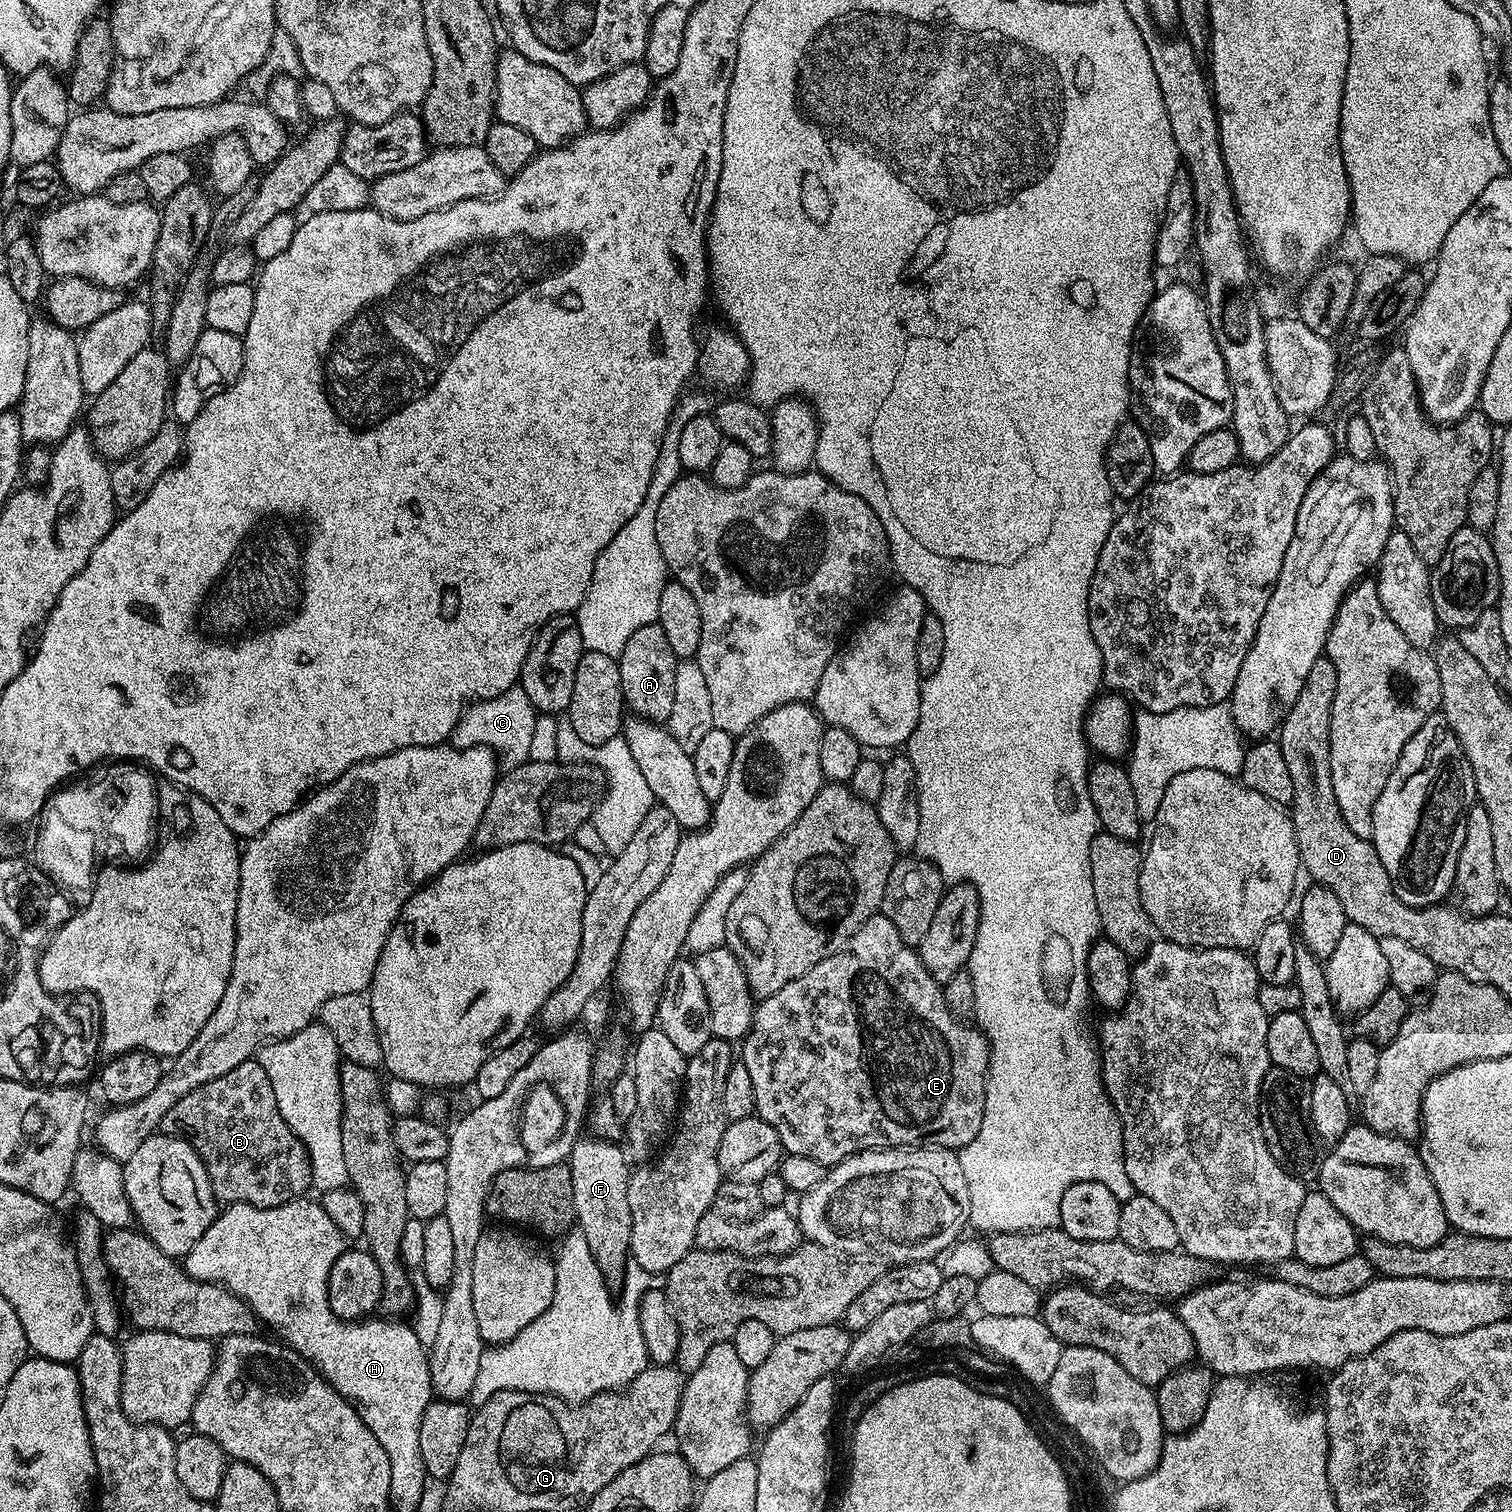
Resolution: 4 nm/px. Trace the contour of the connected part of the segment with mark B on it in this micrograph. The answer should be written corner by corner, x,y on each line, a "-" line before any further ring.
259,1059
234,1066
230,1074
190,1090
182,1102
166,1110
159,1131
179,1136
200,1156
212,1183
212,1193
221,1205
253,1204
273,1208
305,1195
312,1188
308,1146
290,1130
278,1110
274,1086
266,1078

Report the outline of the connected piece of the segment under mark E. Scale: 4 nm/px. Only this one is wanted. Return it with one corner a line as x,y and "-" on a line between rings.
883,914
871,916
866,923
850,938
848,946
818,962
802,978
782,986
778,994
770,994
770,998
759,1001
752,1013
752,1028
742,1041
744,1056
742,1062
750,1074
750,1082
754,1082
755,1115
764,1112
760,1119
768,1116
765,1122
772,1120
770,1126
778,1130
780,1147
787,1155
802,1154
802,1158
814,1158
814,1162
822,1162
825,1166
840,1164
859,1152
870,1152
881,1148
911,1148
913,1146
935,1146
959,1150
965,1148
978,1134
982,1126
984,1113
984,1095
986,1094
986,1078
988,1077
988,1039
979,1027
968,1022
959,1022
951,1010
947,1008
944,989
941,984
922,966
920,953
913,945
907,944
898,934
894,922

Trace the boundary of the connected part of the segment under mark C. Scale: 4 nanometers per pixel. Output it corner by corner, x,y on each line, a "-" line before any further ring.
514,686
489,700
469,703
463,716
456,723
450,743
454,748
490,748
496,753
499,763
505,769
511,770
527,760
556,760
558,724
555,715
538,715
530,698
526,698
526,690

